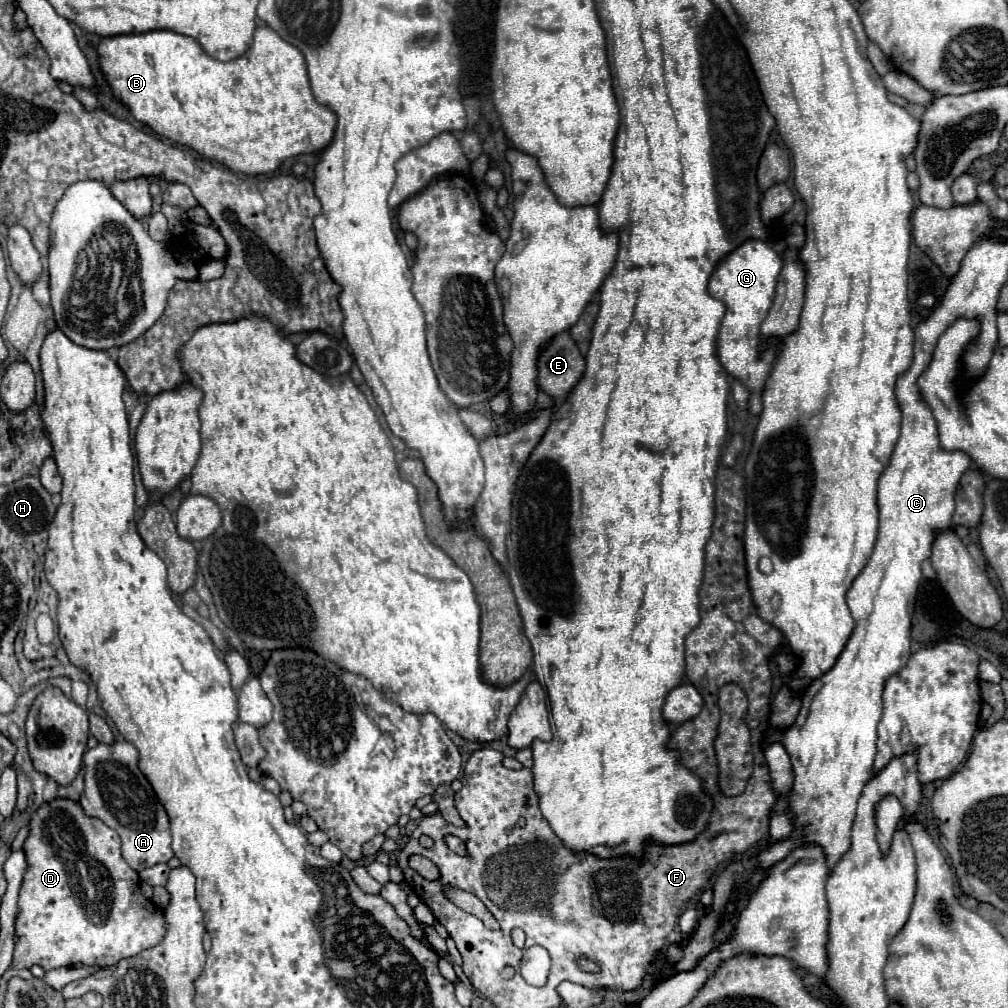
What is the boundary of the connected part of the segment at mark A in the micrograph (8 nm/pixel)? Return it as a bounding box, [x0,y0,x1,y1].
[80,742,174,872]

